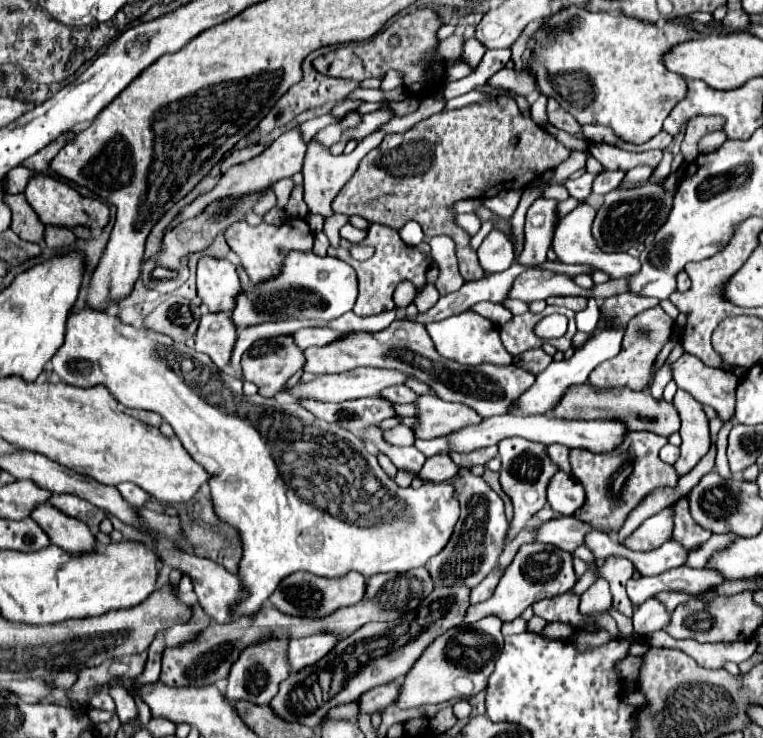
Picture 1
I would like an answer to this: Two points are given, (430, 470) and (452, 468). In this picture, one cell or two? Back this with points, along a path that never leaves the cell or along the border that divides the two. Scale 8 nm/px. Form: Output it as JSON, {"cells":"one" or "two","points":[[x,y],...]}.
{"cells":"one","points":[[441,470]]}

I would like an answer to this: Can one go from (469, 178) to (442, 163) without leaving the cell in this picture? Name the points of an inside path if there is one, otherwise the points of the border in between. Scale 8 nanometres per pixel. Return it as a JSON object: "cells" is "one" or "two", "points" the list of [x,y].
{"cells":"one","points":[[455,173]]}

